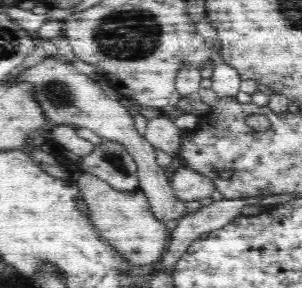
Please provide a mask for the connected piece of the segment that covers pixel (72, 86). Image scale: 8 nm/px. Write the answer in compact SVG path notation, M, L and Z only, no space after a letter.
M60 55L47 56L39 63L32 64L32 67L23 69L16 75L16 81L30 83L32 95L37 98L38 104L43 106L44 116L53 123L53 126L87 128L103 140L121 143L137 163L139 189L148 198L151 212L157 219L167 222L171 219L181 219L189 214L187 203L181 202L174 195L170 179L163 173L162 167L157 165L156 148L135 129L131 113L117 99L109 98L95 79L79 72L73 62L65 60Z

